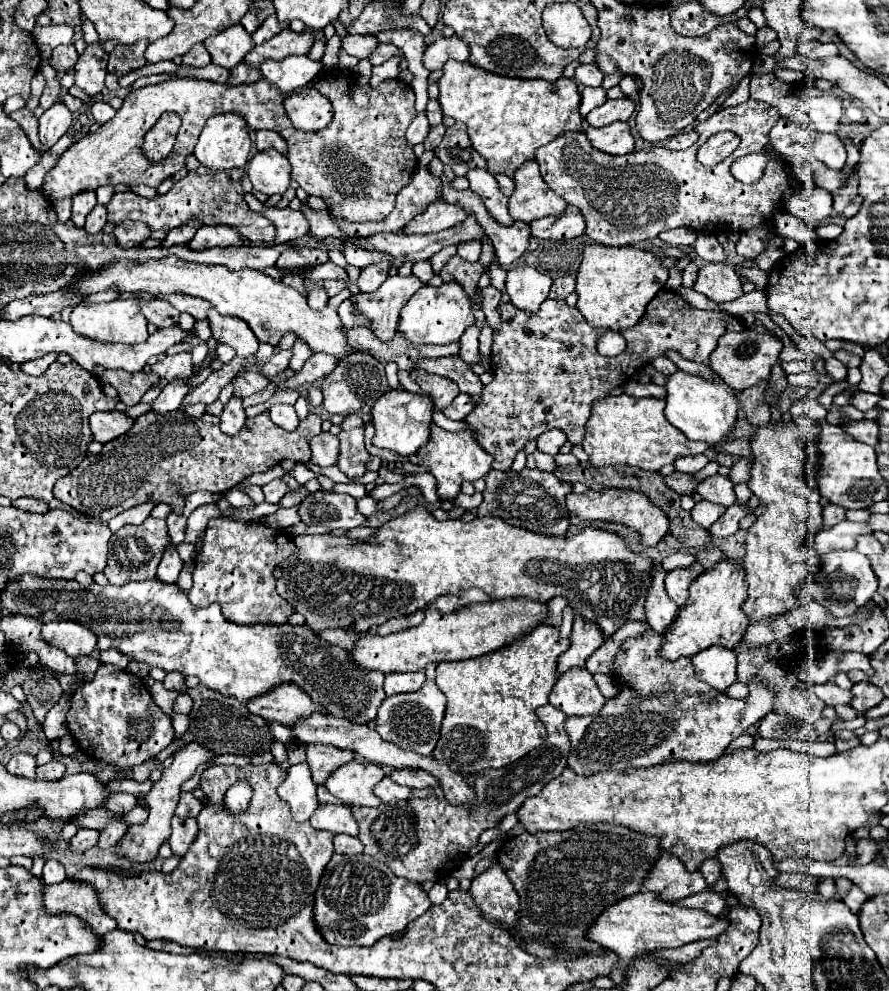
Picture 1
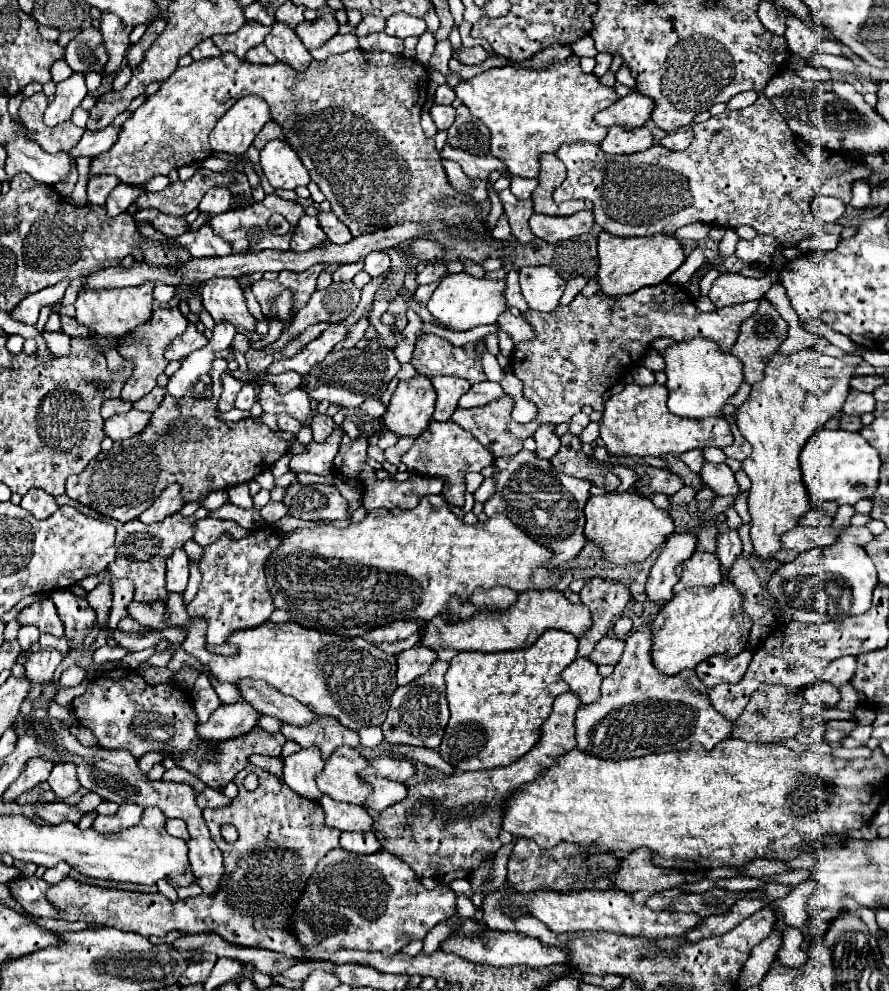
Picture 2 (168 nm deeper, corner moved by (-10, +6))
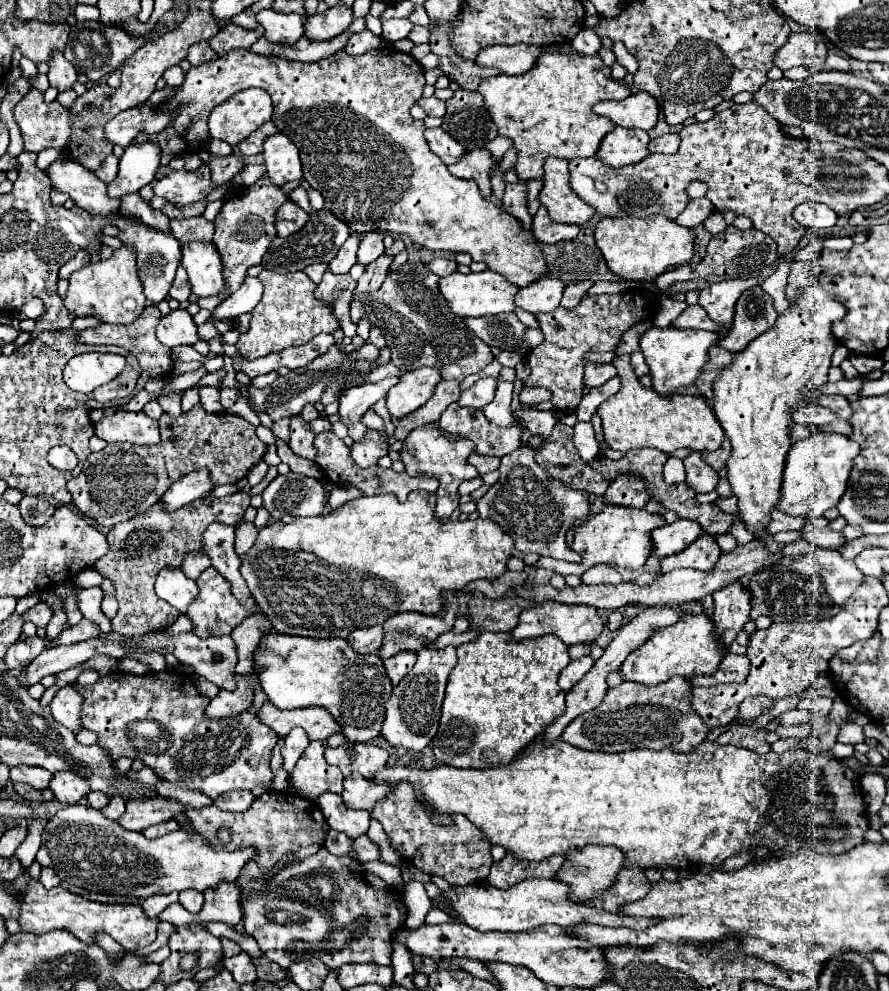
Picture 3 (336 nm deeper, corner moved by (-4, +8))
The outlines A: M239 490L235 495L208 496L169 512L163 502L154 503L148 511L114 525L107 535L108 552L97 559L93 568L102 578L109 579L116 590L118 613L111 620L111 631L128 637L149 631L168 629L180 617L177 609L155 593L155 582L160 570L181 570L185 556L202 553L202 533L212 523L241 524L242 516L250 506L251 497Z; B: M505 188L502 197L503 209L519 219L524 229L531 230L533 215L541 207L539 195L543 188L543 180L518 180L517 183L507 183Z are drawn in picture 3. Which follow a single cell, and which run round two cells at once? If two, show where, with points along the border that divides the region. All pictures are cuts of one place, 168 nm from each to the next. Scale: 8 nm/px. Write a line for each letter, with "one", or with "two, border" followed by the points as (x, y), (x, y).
A: one
B: two, border (525, 182), (528, 212), (532, 216)

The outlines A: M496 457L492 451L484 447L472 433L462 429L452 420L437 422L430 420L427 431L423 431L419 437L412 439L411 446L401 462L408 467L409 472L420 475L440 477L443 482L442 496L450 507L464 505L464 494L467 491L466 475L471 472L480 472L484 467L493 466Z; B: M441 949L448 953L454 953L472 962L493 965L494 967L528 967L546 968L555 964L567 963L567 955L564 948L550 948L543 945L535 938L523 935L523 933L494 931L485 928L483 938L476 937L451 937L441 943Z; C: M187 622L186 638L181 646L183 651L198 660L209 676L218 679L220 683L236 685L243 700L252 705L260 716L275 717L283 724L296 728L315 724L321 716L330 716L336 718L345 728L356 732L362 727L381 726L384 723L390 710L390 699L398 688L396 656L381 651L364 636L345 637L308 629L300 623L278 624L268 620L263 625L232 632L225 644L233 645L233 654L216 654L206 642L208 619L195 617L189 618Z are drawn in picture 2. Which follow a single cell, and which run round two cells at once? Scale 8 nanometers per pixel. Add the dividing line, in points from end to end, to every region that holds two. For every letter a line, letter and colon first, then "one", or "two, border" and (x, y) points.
A: one
B: one
C: two, border (238, 686), (243, 679), (262, 680), (280, 692), (307, 704), (321, 715)

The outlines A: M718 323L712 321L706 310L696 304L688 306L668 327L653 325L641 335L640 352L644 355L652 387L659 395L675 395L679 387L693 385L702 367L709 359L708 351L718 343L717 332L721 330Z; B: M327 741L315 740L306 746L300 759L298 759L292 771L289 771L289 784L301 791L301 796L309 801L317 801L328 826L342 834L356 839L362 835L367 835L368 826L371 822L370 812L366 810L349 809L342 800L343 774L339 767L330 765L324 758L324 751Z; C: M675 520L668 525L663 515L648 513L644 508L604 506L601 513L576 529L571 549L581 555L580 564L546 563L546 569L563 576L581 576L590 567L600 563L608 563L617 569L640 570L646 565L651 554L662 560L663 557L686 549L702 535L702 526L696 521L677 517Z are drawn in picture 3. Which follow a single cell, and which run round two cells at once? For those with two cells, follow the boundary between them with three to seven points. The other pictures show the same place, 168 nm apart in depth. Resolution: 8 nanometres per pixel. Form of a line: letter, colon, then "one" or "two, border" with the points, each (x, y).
A: two, border (673, 324), (685, 328), (701, 328), (716, 332)
B: two, border (340, 794), (326, 791), (317, 800)
C: two, border (666, 524), (655, 528), (650, 533), (653, 553)

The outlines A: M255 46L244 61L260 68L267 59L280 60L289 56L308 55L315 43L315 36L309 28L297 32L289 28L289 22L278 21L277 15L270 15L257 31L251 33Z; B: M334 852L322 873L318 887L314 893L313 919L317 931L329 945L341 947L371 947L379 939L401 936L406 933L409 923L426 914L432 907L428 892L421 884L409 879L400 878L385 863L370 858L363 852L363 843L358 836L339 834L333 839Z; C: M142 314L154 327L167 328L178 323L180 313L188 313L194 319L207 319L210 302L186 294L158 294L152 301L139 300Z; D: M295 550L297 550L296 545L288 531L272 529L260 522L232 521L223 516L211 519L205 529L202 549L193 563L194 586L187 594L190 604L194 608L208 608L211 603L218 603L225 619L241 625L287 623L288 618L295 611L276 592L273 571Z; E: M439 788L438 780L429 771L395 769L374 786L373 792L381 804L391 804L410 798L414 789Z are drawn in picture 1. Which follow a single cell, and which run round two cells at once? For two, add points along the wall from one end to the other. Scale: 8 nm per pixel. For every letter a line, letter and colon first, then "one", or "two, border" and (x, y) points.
A: two, border (288, 28), (283, 28), (268, 40), (255, 44)
B: two, border (335, 852), (343, 854), (359, 854), (362, 852)
C: two, border (155, 298), (165, 300), (179, 313)
D: one
E: two, border (389, 775), (397, 784), (408, 786), (412, 790)

